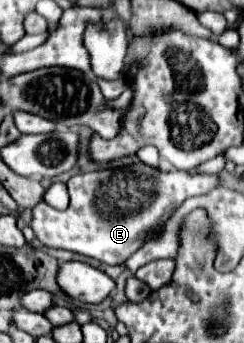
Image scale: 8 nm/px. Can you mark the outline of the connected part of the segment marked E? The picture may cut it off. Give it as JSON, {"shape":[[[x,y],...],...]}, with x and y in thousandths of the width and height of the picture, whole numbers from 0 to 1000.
{"shape":[[[586,475],[504,487],[504,493],[414,493],[414,499],[373,499],[373,504],[332,504],[283,522],[283,574],[291,592],[266,615],[225,615],[201,603],[184,586],[168,586],[152,603],[135,603],[135,644],[127,662],[152,685],[152,697],[193,714],[193,720],[234,720],[234,726],[275,726],[307,732],[357,749],[381,749],[414,767],[439,773],[496,773],[512,755],[578,720],[578,708],[652,673],[652,662],[676,650],[676,638],[766,580],[791,569],[840,569],[865,551],[898,539],[898,522],[881,510],[783,510],[766,499],[652,499],[619,493]]]}

